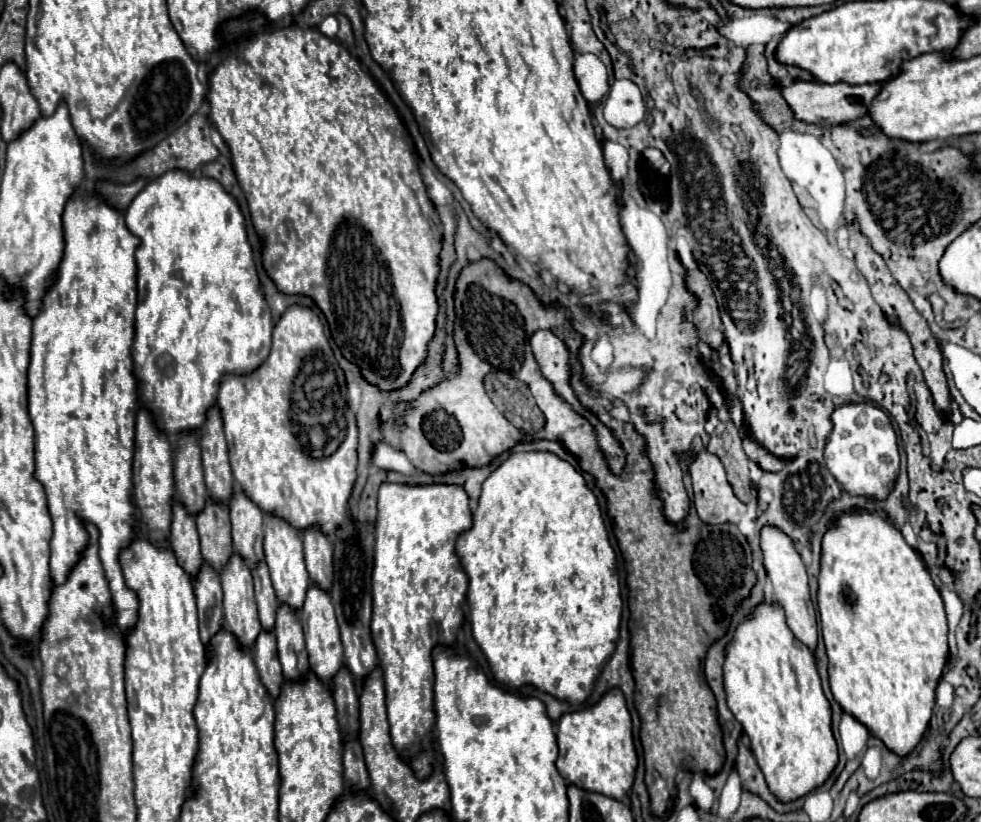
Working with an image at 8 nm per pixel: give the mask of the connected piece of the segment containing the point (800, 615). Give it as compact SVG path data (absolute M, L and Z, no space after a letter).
M764 527L760 535L760 545L764 551L764 565L768 569L776 599L780 607L786 613L786 623L794 637L802 641L810 651L816 651L818 645L818 625L816 625L816 609L810 599L810 587L808 587L808 575L806 567L800 559L800 555L794 551L794 545L790 543L790 537L778 531L776 527Z

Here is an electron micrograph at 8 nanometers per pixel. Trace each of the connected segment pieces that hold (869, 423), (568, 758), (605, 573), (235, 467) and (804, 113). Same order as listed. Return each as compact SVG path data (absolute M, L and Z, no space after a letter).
M866 403L842 405L832 413L832 423L834 429L824 449L824 459L840 489L850 495L862 495L876 501L886 499L894 489L900 467L896 433L888 415L882 409Z
M620 689L608 691L592 707L562 715L556 737L558 737L558 747L560 747L556 767L568 783L588 793L602 793L618 801L626 797L626 793L634 785L638 755L634 749L632 719L630 719L630 713L626 709L626 701Z
M516 453L516 455L512 455L484 481L478 511L474 513L472 529L460 535L460 539L456 543L456 553L460 557L464 573L468 577L468 605L470 605L472 635L488 659L494 679L498 683L504 683L514 689L532 685L542 693L568 701L570 705L584 703L594 691L596 677L600 675L602 667L608 663L610 655L616 649L618 625L620 625L620 615L622 615L620 583L618 583L618 575L616 575L616 567L614 567L616 555L614 555L614 549L610 547L598 501L596 501L594 493L586 487L584 477L570 463L560 461L552 453Z
M294 305L290 307L282 319L274 325L274 335L272 335L272 351L270 357L252 373L248 375L226 375L222 385L220 385L220 395L218 395L218 409L220 409L220 417L224 423L224 433L226 433L226 441L228 441L228 453L230 453L230 465L232 465L232 475L240 487L240 491L260 507L260 511L268 517L280 517L286 523L290 523L298 533L316 527L320 529L324 535L332 535L338 531L338 527L346 521L348 515L348 499L352 495L352 487L356 481L356 465L358 465L358 457L356 457L356 445L358 445L358 429L356 429L356 419L354 413L348 409L348 399L346 399L346 381L344 381L344 373L340 371L340 367L336 365L336 359L332 355L330 343L324 335L324 327L318 319L318 315L306 307Z
M796 81L788 87L782 87L780 93L786 99L788 107L794 113L794 119L804 121L804 123L814 123L814 125L838 125L850 119L858 119L866 115L866 107L870 105L870 99L878 95L880 85L848 85L848 83L806 83L806 81Z

